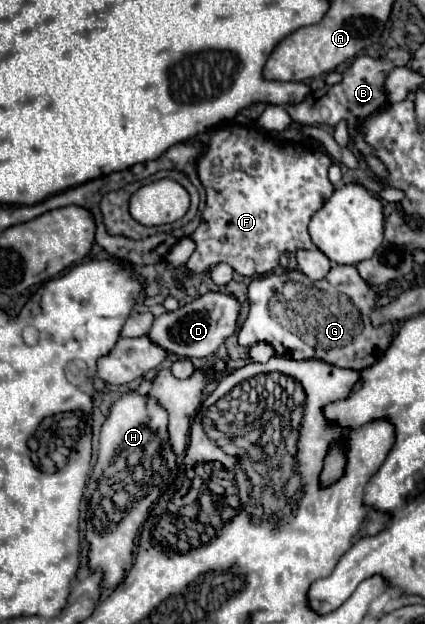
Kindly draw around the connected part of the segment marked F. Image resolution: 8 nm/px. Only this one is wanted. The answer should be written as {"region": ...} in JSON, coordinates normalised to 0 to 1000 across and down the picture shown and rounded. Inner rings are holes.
{"region":[[[541,197],[504,210],[489,242],[466,258],[466,284],[485,303],[485,338],[471,364],[447,377],[461,402],[438,428],[452,438],[480,438],[513,421],[536,421],[565,441],[631,441],[654,428],[659,405],[692,405],[696,399],[739,399],[725,377],[725,354],[753,329],[781,313],[786,296],[772,287],[781,255],[758,239],[715,236],[706,229],[654,229],[602,204],[560,204]],[[532,380],[532,389],[518,386]]]}

